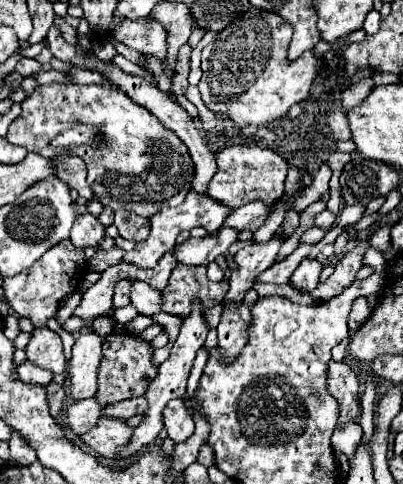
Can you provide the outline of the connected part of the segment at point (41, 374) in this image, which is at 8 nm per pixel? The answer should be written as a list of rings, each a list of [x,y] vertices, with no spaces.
[[[25,359],[19,369],[17,369],[19,379],[23,379],[23,383],[37,383],[37,385],[49,385],[53,379],[53,371],[37,367],[35,363],[31,363],[29,359]]]

